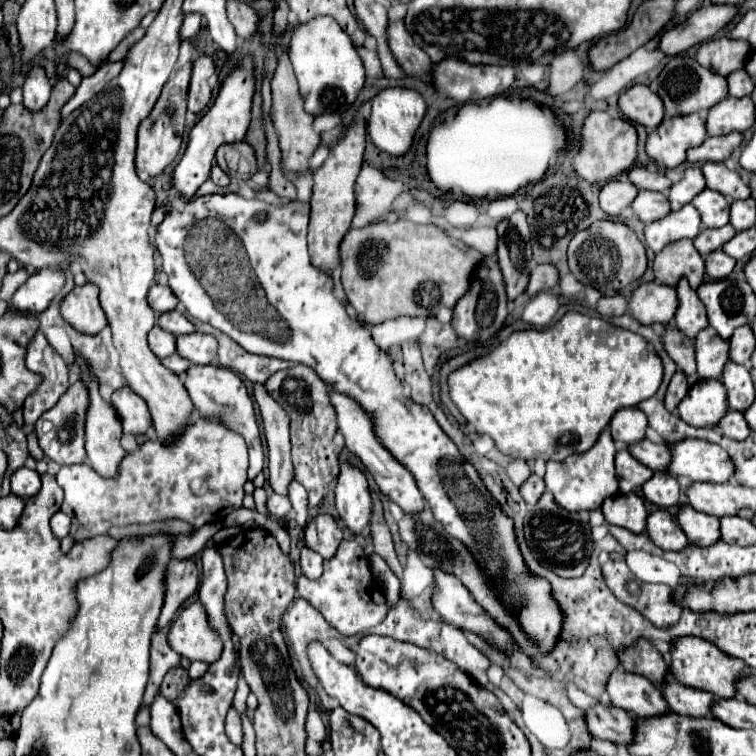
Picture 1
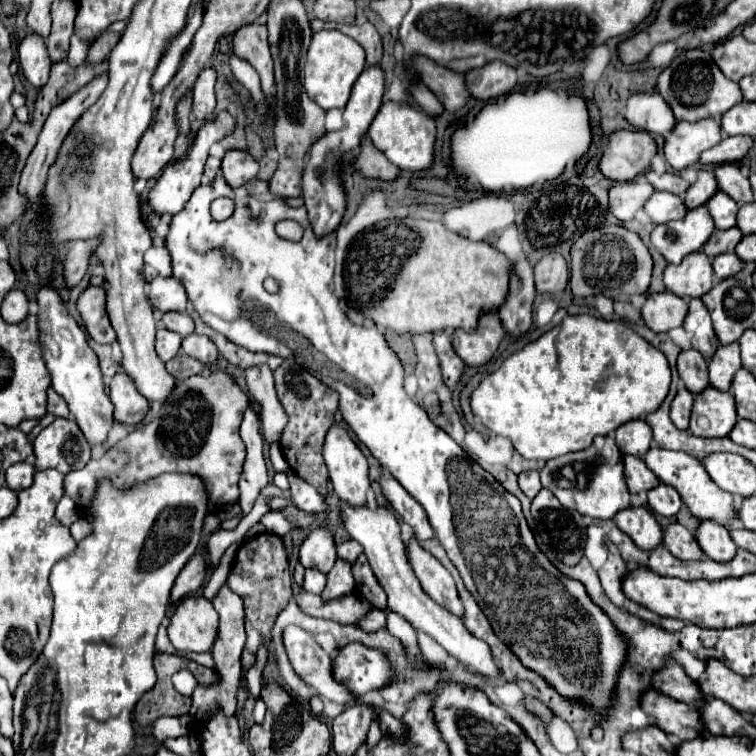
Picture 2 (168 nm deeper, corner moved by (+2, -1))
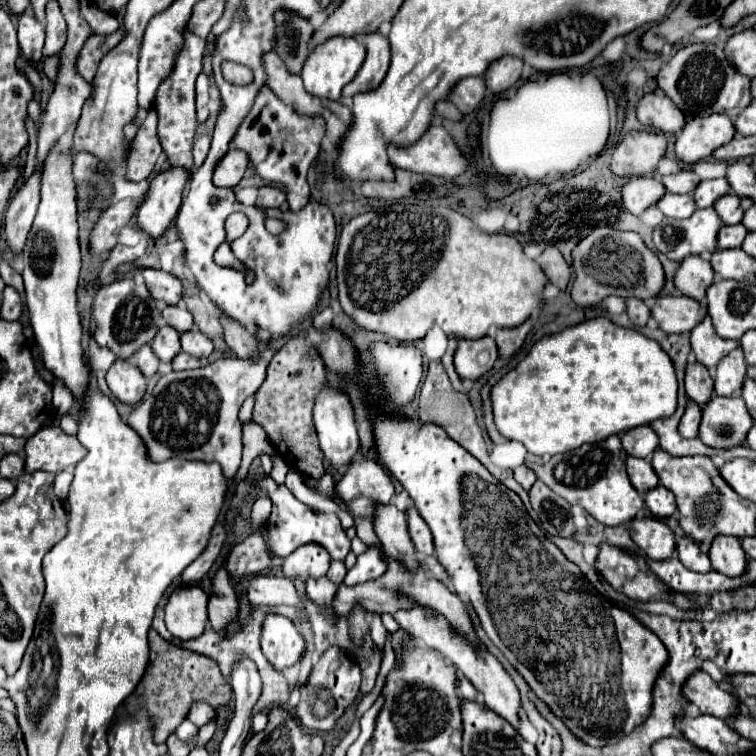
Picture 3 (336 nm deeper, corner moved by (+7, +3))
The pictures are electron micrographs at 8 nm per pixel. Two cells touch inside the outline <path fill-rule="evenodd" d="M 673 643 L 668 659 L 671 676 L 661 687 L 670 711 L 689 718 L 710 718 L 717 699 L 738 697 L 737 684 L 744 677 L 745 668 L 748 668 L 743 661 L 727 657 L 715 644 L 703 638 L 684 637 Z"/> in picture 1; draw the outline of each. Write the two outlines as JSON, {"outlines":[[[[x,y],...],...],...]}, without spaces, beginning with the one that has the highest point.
{"outlines":[[[[684,637],[674,640],[670,653],[670,675],[681,684],[715,694],[717,699],[732,699],[738,697],[737,684],[743,678],[745,668],[743,661],[727,657],[727,654],[716,648],[715,644],[703,638]]],[[[672,676],[668,677],[661,691],[665,695],[670,711],[689,718],[712,717],[712,706],[717,700],[715,694],[689,688]]]]}

